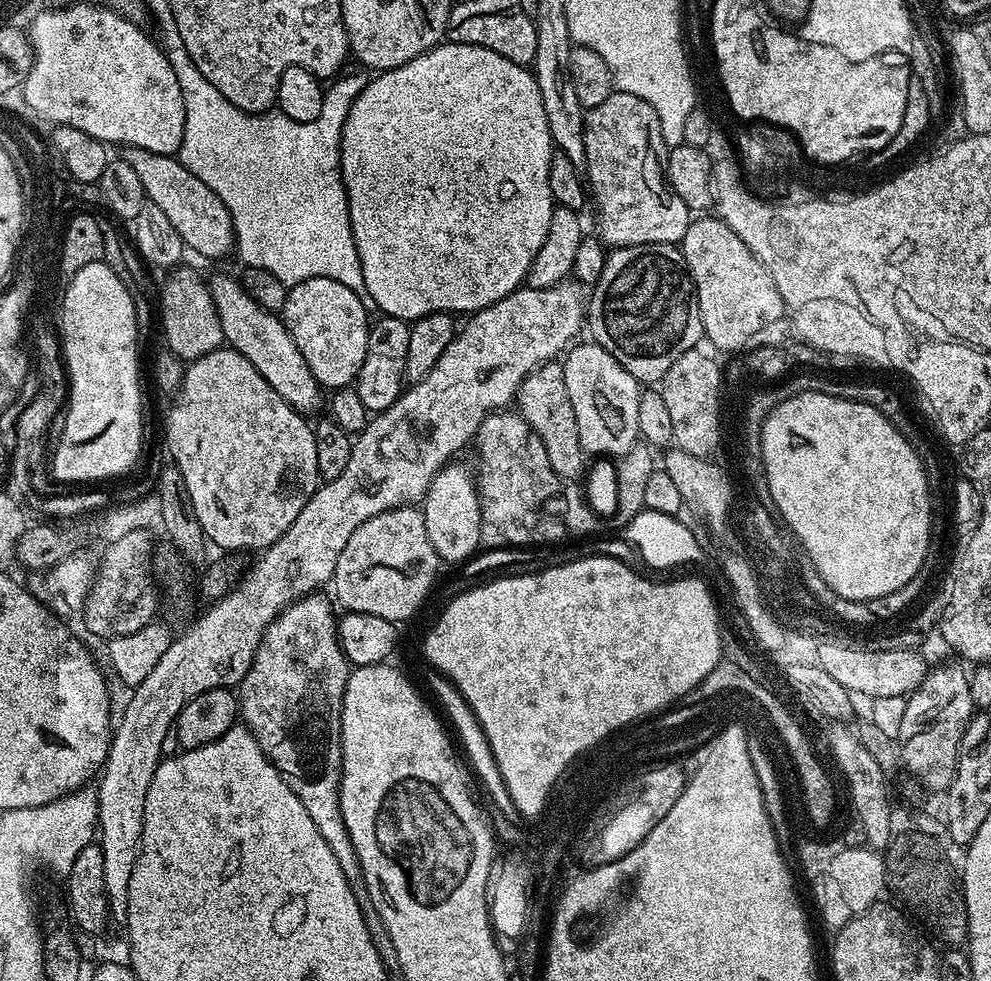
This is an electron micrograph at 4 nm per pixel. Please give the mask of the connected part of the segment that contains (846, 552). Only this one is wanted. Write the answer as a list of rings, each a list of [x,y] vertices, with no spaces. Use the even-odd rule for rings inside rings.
[[[806,393],[788,398],[788,404],[779,408],[778,414],[772,415],[772,422],[766,430],[764,461],[768,467],[768,477],[772,479],[772,492],[780,499],[780,509],[788,515],[790,526],[796,527],[799,547],[804,547],[803,555],[812,559],[818,574],[842,598],[875,602],[884,595],[906,586],[911,578],[917,575],[916,567],[923,557],[924,544],[928,544],[928,496],[924,496],[924,476],[920,476],[920,464],[916,464],[916,456],[908,452],[908,436],[874,406],[859,402],[847,403],[840,404],[839,398],[834,394]]]

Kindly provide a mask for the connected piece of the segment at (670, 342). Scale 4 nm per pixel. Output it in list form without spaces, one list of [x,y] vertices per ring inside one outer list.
[[[639,244],[629,248],[612,248],[605,255],[602,278],[598,278],[598,282],[591,289],[591,292],[590,299],[586,304],[586,328],[587,331],[592,331],[591,339],[595,343],[601,344],[610,354],[614,354],[614,358],[618,358],[618,362],[622,362],[622,366],[626,366],[626,370],[630,370],[630,374],[635,380],[640,381],[641,385],[652,386],[663,381],[666,370],[670,370],[670,366],[674,366],[674,362],[678,362],[678,358],[682,358],[682,354],[686,354],[686,350],[697,347],[701,343],[699,340],[705,339],[702,314],[696,297],[696,283],[692,281],[692,274],[688,271],[688,263],[684,261],[684,253],[677,245]]]

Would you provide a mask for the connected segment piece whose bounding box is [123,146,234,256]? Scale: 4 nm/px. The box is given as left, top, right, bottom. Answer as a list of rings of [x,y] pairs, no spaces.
[[[131,146],[125,147],[123,163],[142,182],[142,190],[147,203],[164,216],[164,224],[174,226],[182,238],[185,249],[197,252],[200,256],[224,256],[234,248],[232,216],[226,206],[202,178],[190,174],[186,166],[175,155],[163,156],[150,150]]]

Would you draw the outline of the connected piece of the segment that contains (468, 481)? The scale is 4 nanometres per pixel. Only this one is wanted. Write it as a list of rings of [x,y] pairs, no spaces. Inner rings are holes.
[[[449,462],[441,468],[422,501],[426,534],[430,534],[430,542],[445,565],[456,563],[459,565],[481,547],[479,546],[480,528],[482,529],[480,493],[476,491],[473,473],[469,469],[467,472],[462,465],[456,463]]]

